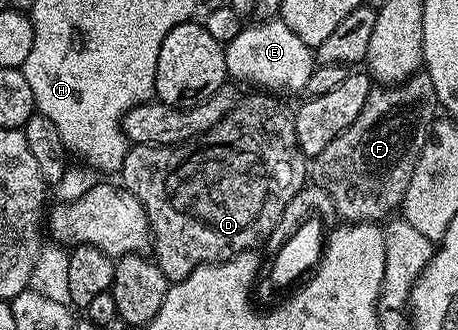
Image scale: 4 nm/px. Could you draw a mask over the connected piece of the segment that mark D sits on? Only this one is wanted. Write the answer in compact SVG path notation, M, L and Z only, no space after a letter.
M269 94L257 95L261 96L249 96L246 100L245 97L238 99L237 104L227 114L227 118L223 118L219 122L219 126L207 130L196 140L189 140L186 144L135 144L125 155L125 161L119 173L120 183L145 207L146 218L149 220L149 228L152 232L151 256L159 266L159 270L163 270L163 274L170 282L187 278L197 268L201 268L205 264L222 264L224 260L232 260L241 252L247 252L264 245L271 230L275 230L275 222L279 222L279 214L283 214L287 202L291 202L291 198L295 198L295 194L300 188L306 187L307 157L301 153L301 148L297 144L292 115L281 109L281 104L277 101L280 99Z

